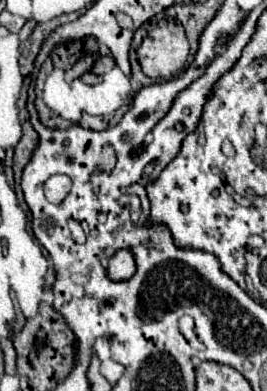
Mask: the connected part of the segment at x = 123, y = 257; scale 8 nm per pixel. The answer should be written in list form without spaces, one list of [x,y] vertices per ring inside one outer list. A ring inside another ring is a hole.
[[[121,249],[111,257],[107,277],[115,283],[119,281],[129,281],[135,275],[135,257],[131,249]]]

